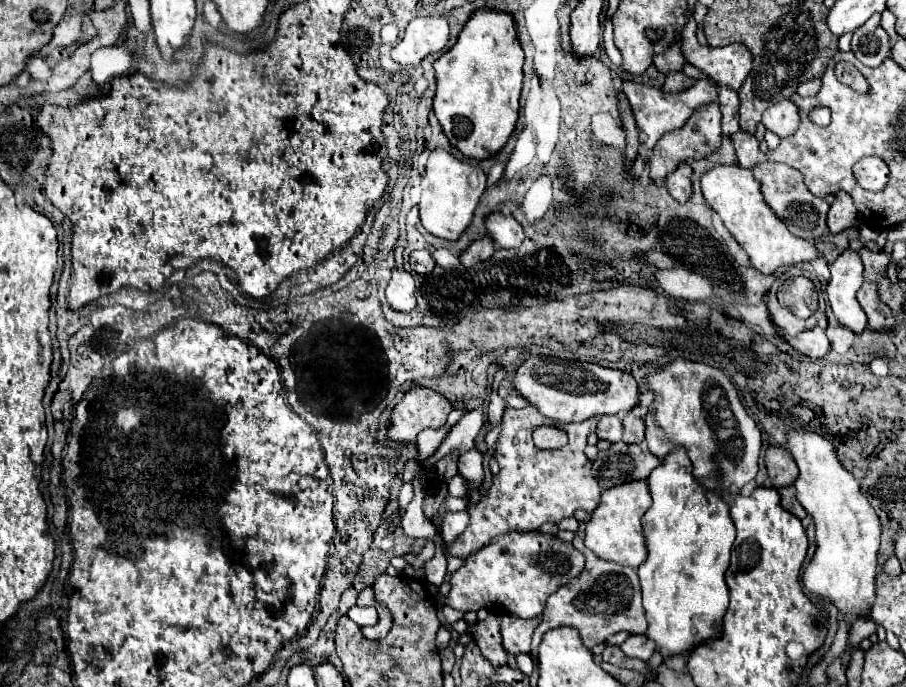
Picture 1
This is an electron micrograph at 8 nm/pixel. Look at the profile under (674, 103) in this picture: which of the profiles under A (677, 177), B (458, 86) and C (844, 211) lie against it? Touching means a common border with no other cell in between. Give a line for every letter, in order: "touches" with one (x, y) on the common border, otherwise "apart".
A: apart
B: apart
C: apart

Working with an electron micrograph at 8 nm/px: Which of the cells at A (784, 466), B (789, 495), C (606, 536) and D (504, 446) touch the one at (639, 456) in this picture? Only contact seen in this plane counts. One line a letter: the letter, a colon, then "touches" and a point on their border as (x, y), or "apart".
A: apart
B: apart
C: touches (624, 482)
D: touches (594, 477)

